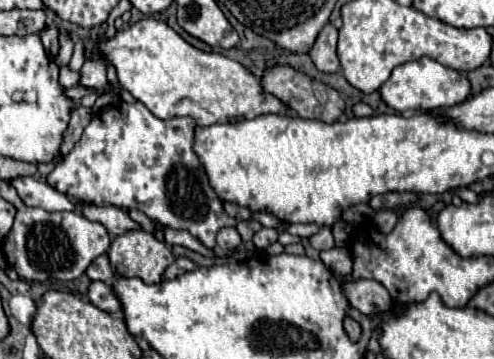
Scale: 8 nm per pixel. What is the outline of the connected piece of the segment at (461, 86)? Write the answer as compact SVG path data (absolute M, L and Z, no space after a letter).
M423 56L419 60L397 66L391 72L389 80L379 88L379 92L381 92L381 98L387 102L387 106L391 106L397 112L413 112L413 110L429 112L435 108L461 104L471 94L471 88L469 88L469 80L461 72L451 70L439 64L437 60Z

